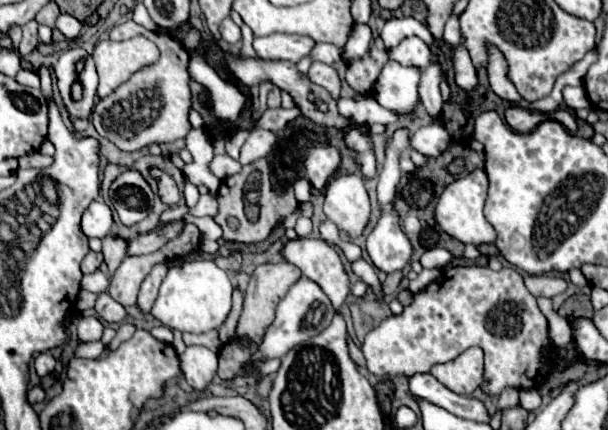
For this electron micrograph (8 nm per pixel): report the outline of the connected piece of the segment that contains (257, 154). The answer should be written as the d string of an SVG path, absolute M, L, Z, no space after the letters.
M255 128L249 138L245 140L245 144L240 151L239 162L243 166L247 164L253 164L255 160L263 158L263 156L269 156L273 152L277 144L277 136L275 132L271 130L265 130L265 128Z

